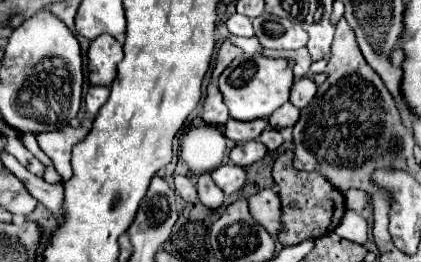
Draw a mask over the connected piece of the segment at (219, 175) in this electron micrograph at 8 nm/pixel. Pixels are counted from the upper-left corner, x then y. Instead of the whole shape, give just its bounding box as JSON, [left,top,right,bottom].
[212,163,246,195]

